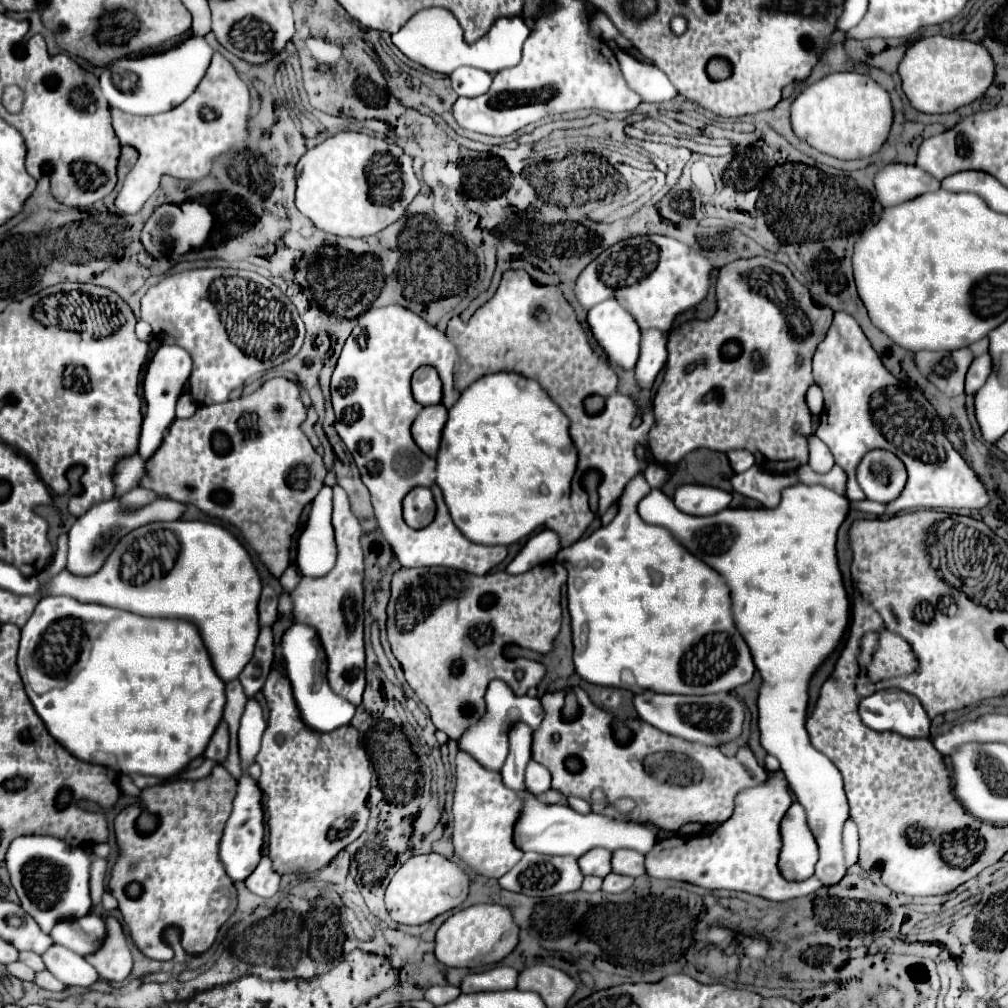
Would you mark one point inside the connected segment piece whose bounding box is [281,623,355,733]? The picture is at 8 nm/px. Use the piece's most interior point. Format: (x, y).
(323, 710)

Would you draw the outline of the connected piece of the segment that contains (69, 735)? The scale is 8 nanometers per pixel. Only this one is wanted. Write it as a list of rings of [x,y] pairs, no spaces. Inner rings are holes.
[[[43,597],[27,625],[21,629],[21,647],[19,647],[19,657],[17,657],[19,673],[25,683],[25,691],[37,711],[37,715],[43,719],[47,731],[77,759],[87,761],[87,763],[97,763],[115,769],[117,773],[139,773],[139,775],[155,775],[155,777],[171,777],[177,771],[181,771],[189,761],[199,757],[211,735],[215,733],[221,717],[223,717],[223,707],[225,707],[225,683],[221,677],[217,677],[211,657],[203,645],[199,629],[185,621],[185,619],[153,619],[153,617],[141,617],[129,611],[121,611],[115,607],[105,607],[105,605],[93,605],[93,603],[79,603],[73,597]],[[31,669],[51,677],[55,683],[45,691],[45,693],[35,693],[29,683],[29,673]]]

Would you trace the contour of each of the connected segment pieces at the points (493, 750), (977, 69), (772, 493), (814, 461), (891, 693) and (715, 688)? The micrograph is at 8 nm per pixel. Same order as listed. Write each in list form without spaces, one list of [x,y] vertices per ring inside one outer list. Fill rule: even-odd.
[[[497,679],[489,683],[485,701],[487,701],[485,717],[481,721],[477,721],[477,725],[473,725],[475,729],[469,729],[469,733],[465,733],[465,737],[461,737],[459,749],[473,753],[473,757],[477,757],[477,761],[481,761],[481,765],[485,765],[487,769],[499,771],[503,767],[507,755],[509,755],[509,729],[515,723],[523,721],[535,731],[543,721],[543,707],[541,707],[539,699],[533,699],[533,697],[527,697],[527,695],[523,695],[523,697],[513,695],[511,689]]]
[[[935,35],[909,47],[899,65],[899,75],[903,91],[917,111],[951,113],[985,95],[995,79],[995,63],[991,53],[981,43]]]
[[[757,465],[747,469],[745,473],[731,477],[733,491],[737,491],[745,497],[757,499],[759,503],[763,503],[769,509],[777,507],[781,501],[781,491],[795,483],[799,483],[799,479],[797,479],[797,473],[793,473],[793,471],[771,475],[771,473],[761,471]]]
[[[813,435],[811,441],[809,441],[809,465],[811,465],[811,468],[817,473],[824,474],[834,464],[834,458],[831,451],[829,451],[829,447]]]
[[[887,689],[859,703],[863,723],[873,731],[897,731],[905,737],[929,737],[929,717],[919,699],[901,689]]]
[[[633,499],[621,501],[617,517],[607,527],[561,549],[557,561],[559,559],[565,559],[569,571],[567,595],[575,645],[575,673],[587,683],[623,687],[633,693],[649,689],[655,693],[711,695],[733,691],[751,681],[755,665],[745,639],[733,623],[725,579],[689,553],[665,527],[641,521]],[[623,671],[631,671],[633,683]]]

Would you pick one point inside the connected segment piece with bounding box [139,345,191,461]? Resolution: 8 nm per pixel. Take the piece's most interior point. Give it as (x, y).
(170, 368)

